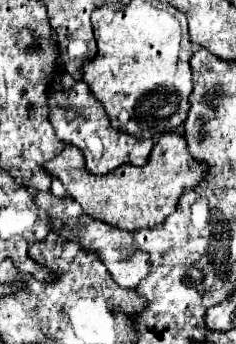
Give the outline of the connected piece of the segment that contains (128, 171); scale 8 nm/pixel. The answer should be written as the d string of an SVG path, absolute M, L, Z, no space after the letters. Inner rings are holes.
M162 134L152 148L148 164L136 167L124 164L106 175L93 175L86 170L84 157L76 146L66 146L55 158L46 161L44 172L58 178L68 194L84 208L84 212L92 218L104 220L122 230L138 230L138 228L154 228L164 224L164 220L176 210L176 202L186 188L192 188L202 178L206 166L194 162L188 154L186 142L180 134Z

